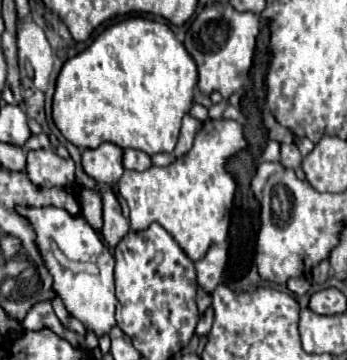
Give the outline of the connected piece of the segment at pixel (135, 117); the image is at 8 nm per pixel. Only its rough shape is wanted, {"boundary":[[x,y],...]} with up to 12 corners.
{"boundary":[[129,18],[63,64],[53,122],[77,148],[169,154],[197,64]]}

